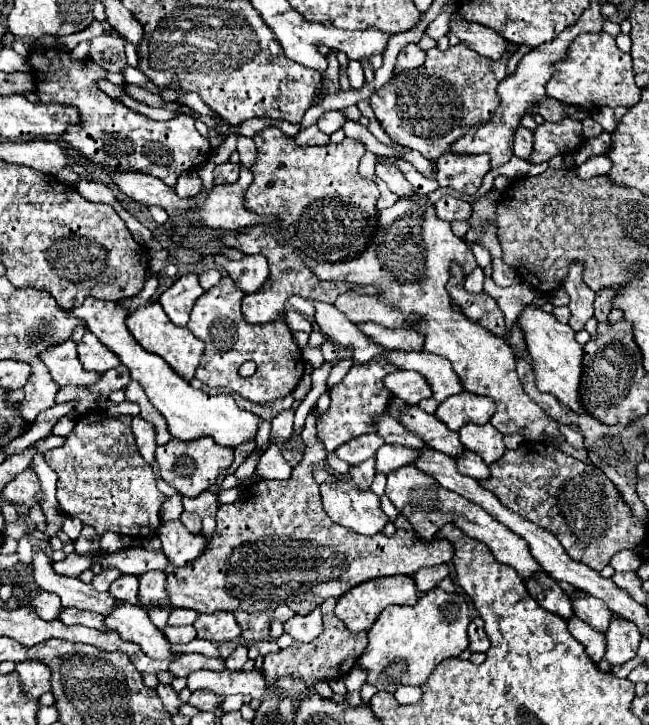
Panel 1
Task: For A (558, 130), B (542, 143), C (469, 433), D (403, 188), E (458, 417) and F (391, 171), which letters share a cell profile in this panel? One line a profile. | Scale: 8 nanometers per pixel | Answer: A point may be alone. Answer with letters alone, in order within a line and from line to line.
A B
C
D F
E

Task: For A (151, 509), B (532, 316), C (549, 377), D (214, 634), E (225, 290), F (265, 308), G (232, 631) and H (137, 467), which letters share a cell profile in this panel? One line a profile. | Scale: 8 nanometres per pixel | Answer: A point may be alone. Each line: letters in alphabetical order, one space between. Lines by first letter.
A H
B C
D G
E
F

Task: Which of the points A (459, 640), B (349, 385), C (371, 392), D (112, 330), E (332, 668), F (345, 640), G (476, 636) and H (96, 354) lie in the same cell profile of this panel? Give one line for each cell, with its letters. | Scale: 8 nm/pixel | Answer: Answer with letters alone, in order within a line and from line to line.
A
B C
D
E F
G
H

